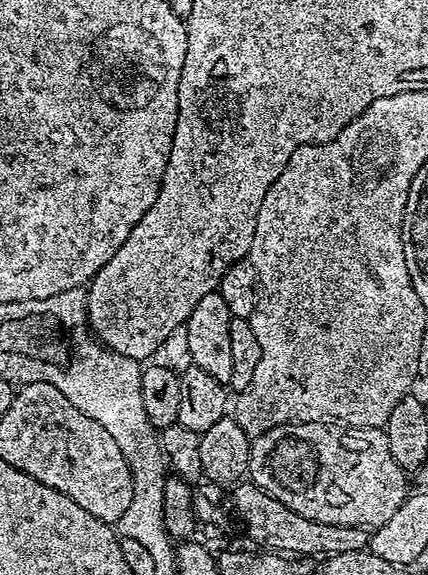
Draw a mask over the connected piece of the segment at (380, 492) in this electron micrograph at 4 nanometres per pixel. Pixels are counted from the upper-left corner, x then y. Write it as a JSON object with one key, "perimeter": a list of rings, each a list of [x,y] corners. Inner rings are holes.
{"perimeter":[[[287,419],[284,421],[287,421],[284,425],[272,424],[267,427],[272,427],[272,429],[264,428],[262,430],[264,433],[259,438],[256,436],[251,442],[251,458],[247,464],[247,473],[249,480],[258,489],[264,489],[267,493],[271,493],[278,501],[285,503],[285,507],[289,507],[309,519],[324,523],[351,523],[351,520],[355,520],[356,526],[371,525],[370,527],[378,527],[386,523],[389,515],[393,515],[393,511],[397,511],[397,507],[401,507],[401,503],[407,498],[409,492],[409,486],[407,486],[408,474],[397,463],[397,459],[393,459],[393,451],[389,451],[389,439],[382,428],[373,425],[349,425],[346,421],[338,419]]]}

